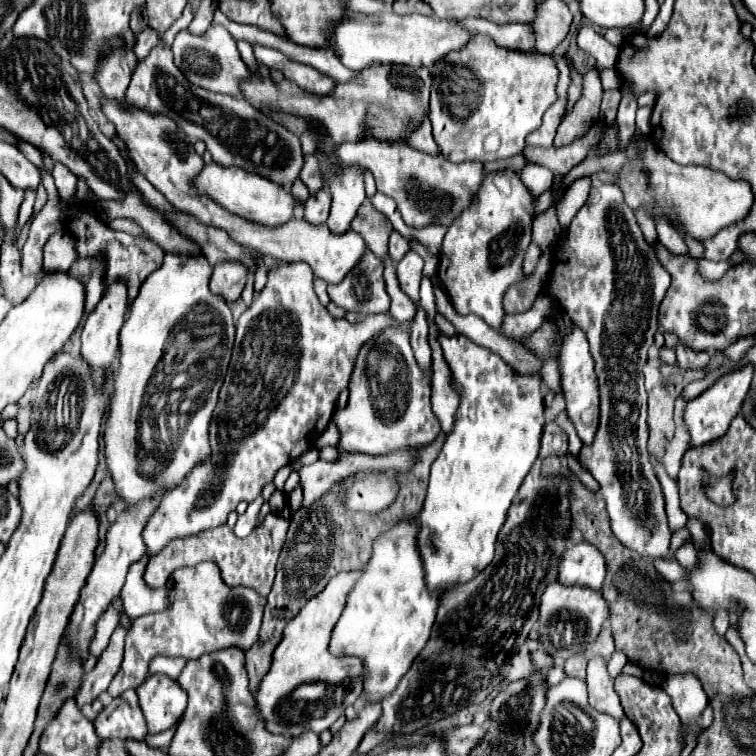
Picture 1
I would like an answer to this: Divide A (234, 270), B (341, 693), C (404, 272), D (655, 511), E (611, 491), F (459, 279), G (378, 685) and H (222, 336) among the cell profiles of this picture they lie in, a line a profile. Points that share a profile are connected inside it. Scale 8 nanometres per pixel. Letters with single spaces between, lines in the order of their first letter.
A
B
C
D E
F
G
H

